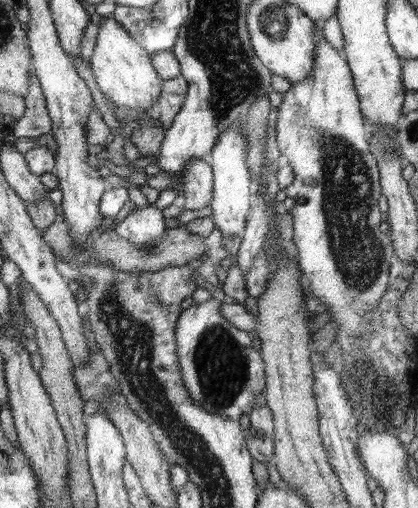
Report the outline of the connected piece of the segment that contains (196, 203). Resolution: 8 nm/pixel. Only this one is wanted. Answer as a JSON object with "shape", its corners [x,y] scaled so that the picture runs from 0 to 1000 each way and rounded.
{"shape":[[[481,313],[455,315],[445,323],[438,354],[440,413],[481,413],[495,409],[507,394],[512,343],[493,317]]]}

